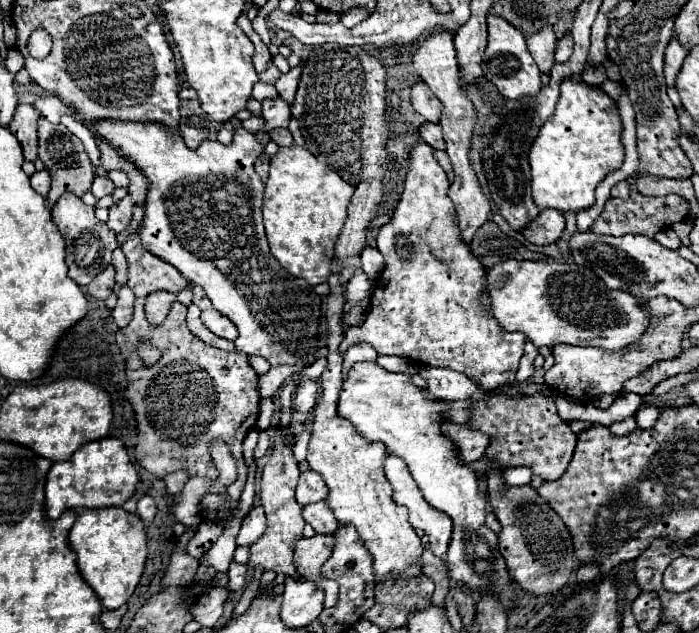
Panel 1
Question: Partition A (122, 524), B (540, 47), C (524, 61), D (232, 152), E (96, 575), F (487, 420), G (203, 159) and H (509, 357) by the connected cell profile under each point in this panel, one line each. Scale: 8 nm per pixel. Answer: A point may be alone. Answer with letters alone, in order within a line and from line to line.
A E
B
C
D G
F
H

